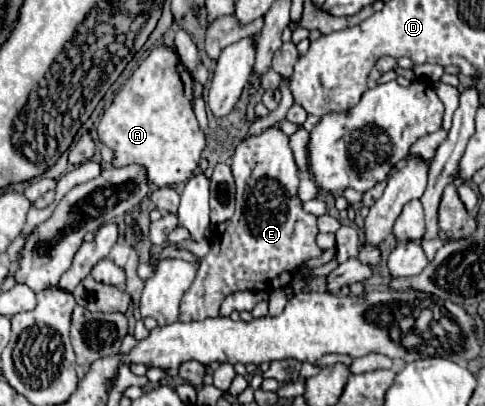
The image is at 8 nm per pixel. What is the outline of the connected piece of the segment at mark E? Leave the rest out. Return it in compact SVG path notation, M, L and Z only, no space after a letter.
M271 126L259 136L245 138L239 148L235 150L233 164L231 164L235 184L237 184L237 208L235 214L213 228L211 236L211 250L201 260L197 276L191 284L191 288L185 292L181 300L181 314L179 322L193 322L193 320L205 320L219 316L221 302L231 294L239 290L261 290L269 292L277 288L289 286L295 272L311 258L319 258L323 250L315 244L317 236L317 218L313 214L307 214L301 208L301 200L297 198L297 166L293 152L289 148L289 138L277 128Z

